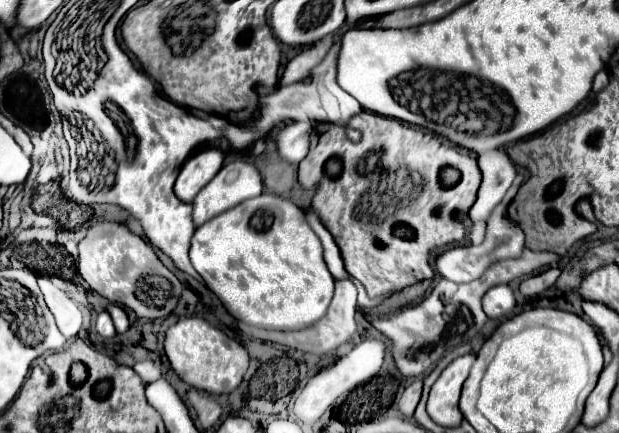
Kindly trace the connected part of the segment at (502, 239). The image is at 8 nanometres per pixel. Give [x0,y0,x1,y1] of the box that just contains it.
[437,202,525,282]

